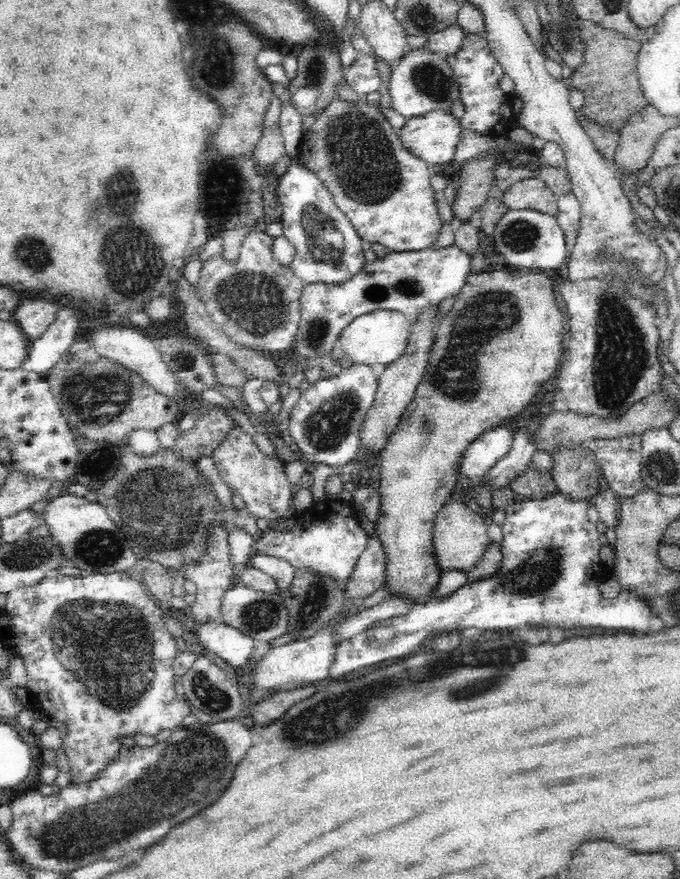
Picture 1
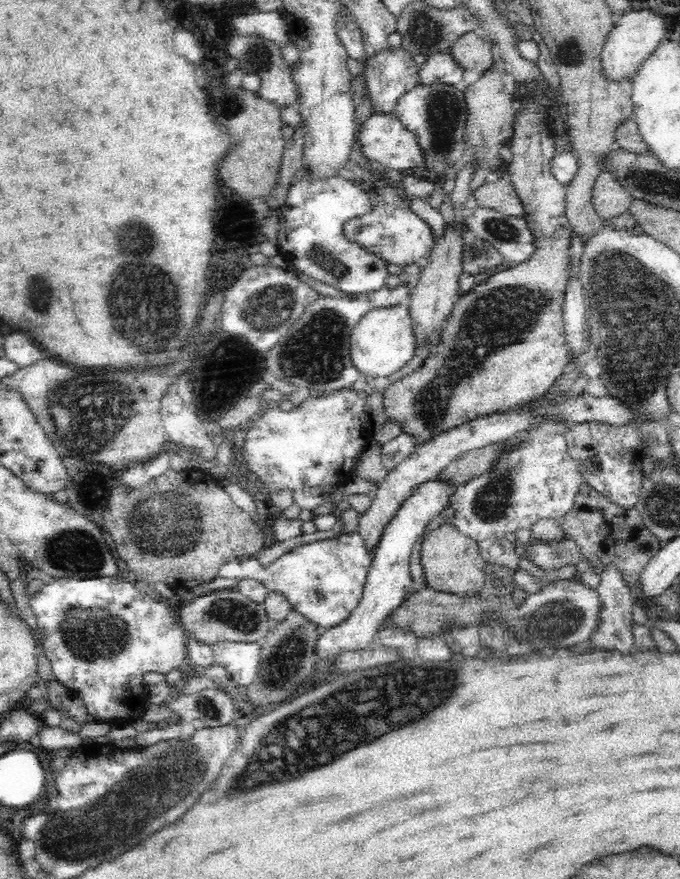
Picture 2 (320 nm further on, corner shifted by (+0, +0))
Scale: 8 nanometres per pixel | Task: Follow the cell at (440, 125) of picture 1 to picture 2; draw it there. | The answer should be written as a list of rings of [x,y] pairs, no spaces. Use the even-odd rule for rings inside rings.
[[[373,112],[358,126],[357,130],[356,138],[360,143],[362,154],[370,162],[398,171],[424,165],[424,154],[426,154],[426,151],[424,151],[424,147],[420,143],[420,136],[416,135],[412,129],[406,127],[404,122],[396,115]]]

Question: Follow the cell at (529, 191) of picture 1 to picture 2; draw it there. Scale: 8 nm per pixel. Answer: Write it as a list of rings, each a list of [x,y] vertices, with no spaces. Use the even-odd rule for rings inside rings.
[[[508,175],[501,176],[495,182],[480,185],[471,199],[471,204],[476,207],[492,208],[506,216],[524,216],[524,205]]]

